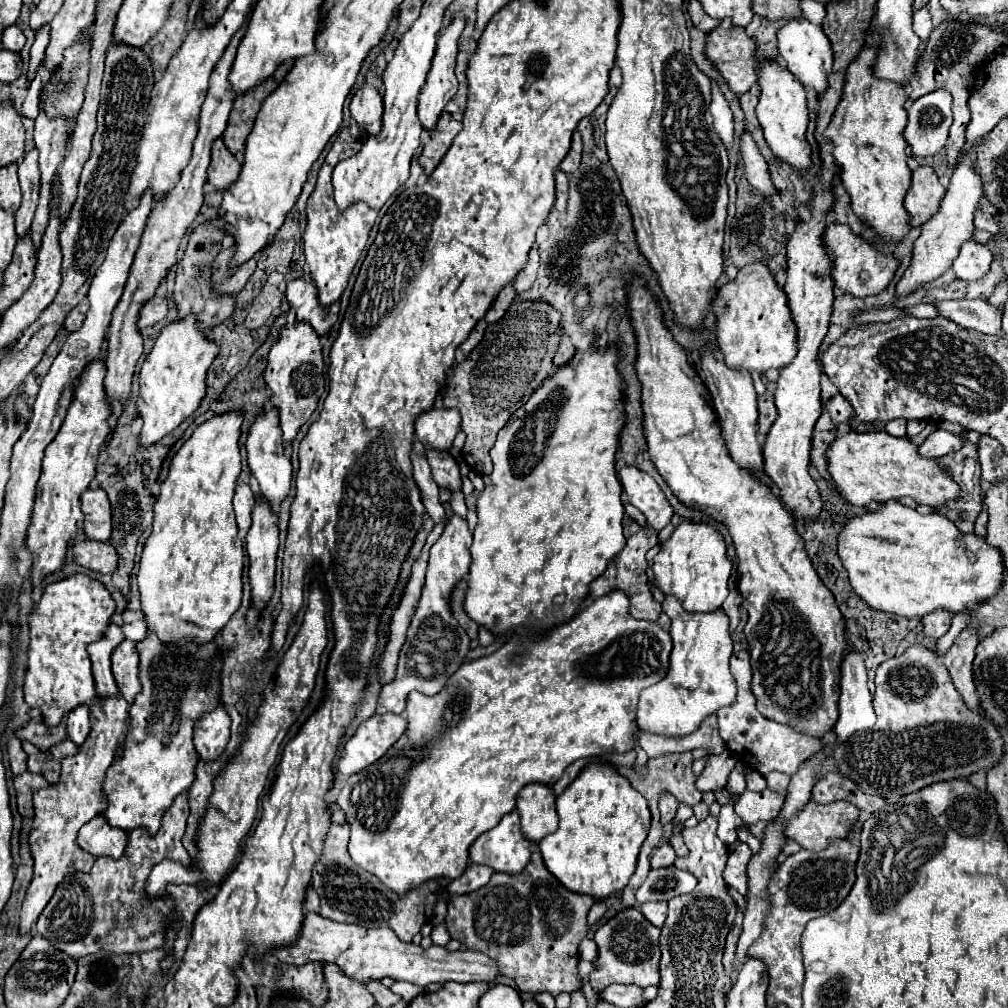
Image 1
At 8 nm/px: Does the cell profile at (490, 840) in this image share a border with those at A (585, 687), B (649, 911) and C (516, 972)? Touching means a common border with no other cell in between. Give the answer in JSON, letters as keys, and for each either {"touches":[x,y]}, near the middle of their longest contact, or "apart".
{"A":{"touches":[484,832]},"B":"apart","C":{"touches":[518,872]}}

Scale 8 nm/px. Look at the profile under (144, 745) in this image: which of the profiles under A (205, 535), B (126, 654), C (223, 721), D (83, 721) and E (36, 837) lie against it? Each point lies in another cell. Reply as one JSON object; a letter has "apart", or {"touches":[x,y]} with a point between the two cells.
{"A":{"touches":[179,641]},"B":{"touches":[138,674]},"C":{"touches":[193,730]},"D":"apart","E":{"touches":[100,790]}}

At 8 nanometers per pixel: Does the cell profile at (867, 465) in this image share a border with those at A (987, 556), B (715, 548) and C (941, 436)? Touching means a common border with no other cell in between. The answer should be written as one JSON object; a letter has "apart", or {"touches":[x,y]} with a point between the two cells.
{"A":{"touches":[890,500]},"B":"apart","C":{"touches":[924,456]}}

